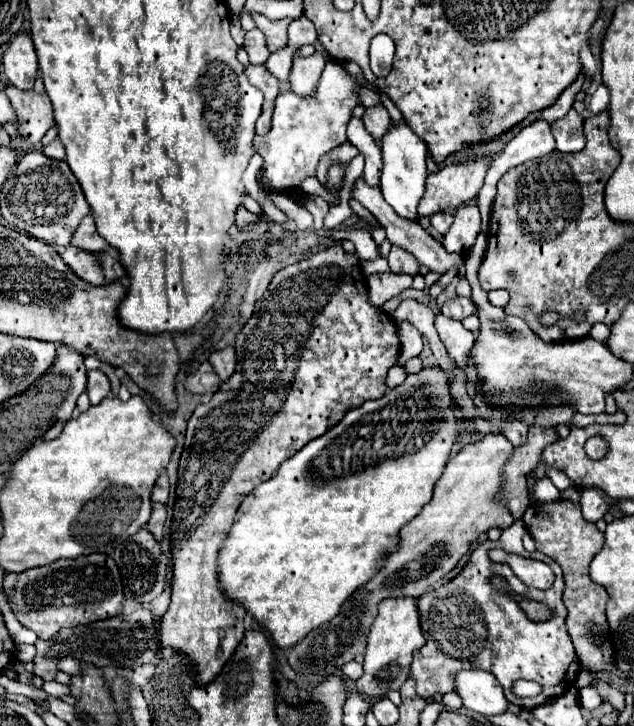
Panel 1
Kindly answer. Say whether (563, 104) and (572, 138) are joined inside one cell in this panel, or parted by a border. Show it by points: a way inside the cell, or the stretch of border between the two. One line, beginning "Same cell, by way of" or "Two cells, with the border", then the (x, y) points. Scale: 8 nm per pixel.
Two cells, with the border (551, 125), (557, 122), (557, 120), (563, 118), (563, 116), (566, 116), (569, 113), (569, 110), (571, 110), (571, 108), (573, 107)

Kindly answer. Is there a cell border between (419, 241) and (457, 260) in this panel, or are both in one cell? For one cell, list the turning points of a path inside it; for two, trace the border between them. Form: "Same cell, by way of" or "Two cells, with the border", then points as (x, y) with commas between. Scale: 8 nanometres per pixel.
Same cell, by way of (439, 267)

